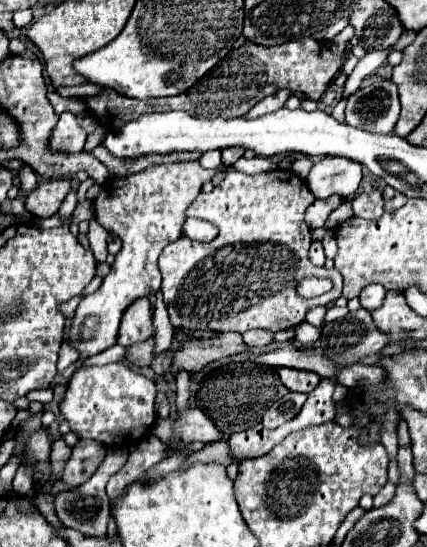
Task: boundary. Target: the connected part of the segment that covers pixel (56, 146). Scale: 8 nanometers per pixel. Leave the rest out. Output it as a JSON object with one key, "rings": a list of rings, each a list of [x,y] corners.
{"rings":[[[62,112],[58,124],[50,134],[48,150],[78,154],[78,152],[84,152],[84,144],[86,144],[86,132],[80,128],[76,116],[72,112]]]}

